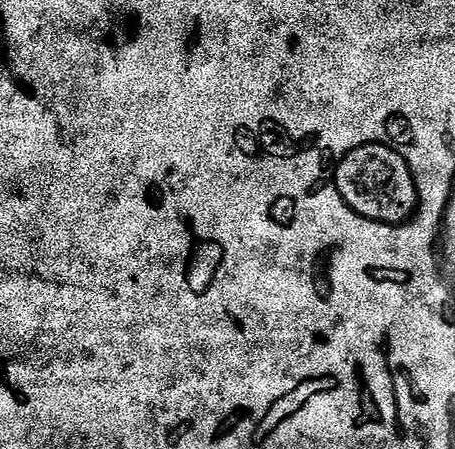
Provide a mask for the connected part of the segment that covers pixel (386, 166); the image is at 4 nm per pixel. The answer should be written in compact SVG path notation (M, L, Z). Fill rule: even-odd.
M365 143L365 149L355 147L355 153L345 163L341 161L335 191L341 193L341 199L355 211L357 219L373 219L380 229L406 229L419 211L419 195L408 163L402 151L385 151L385 143Z

